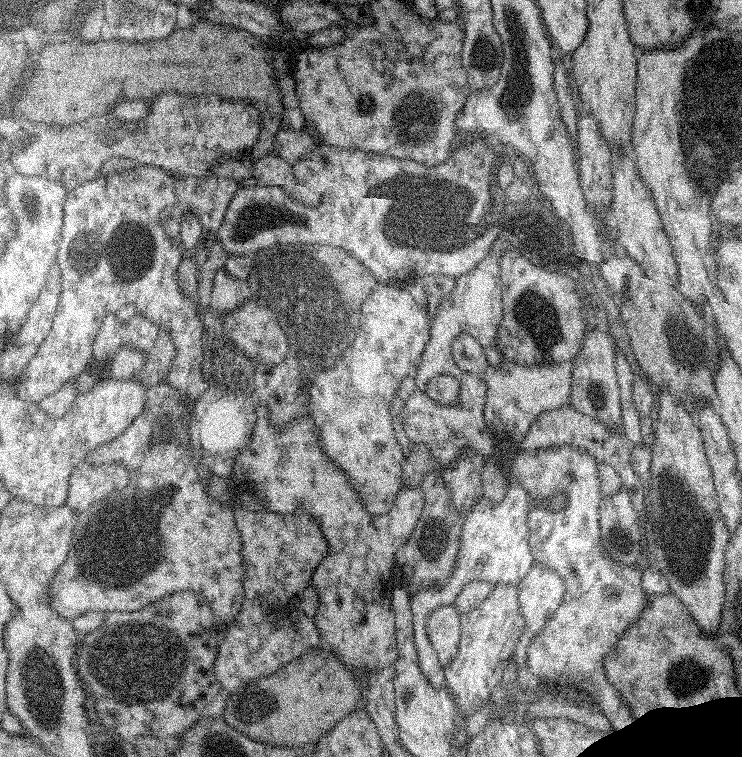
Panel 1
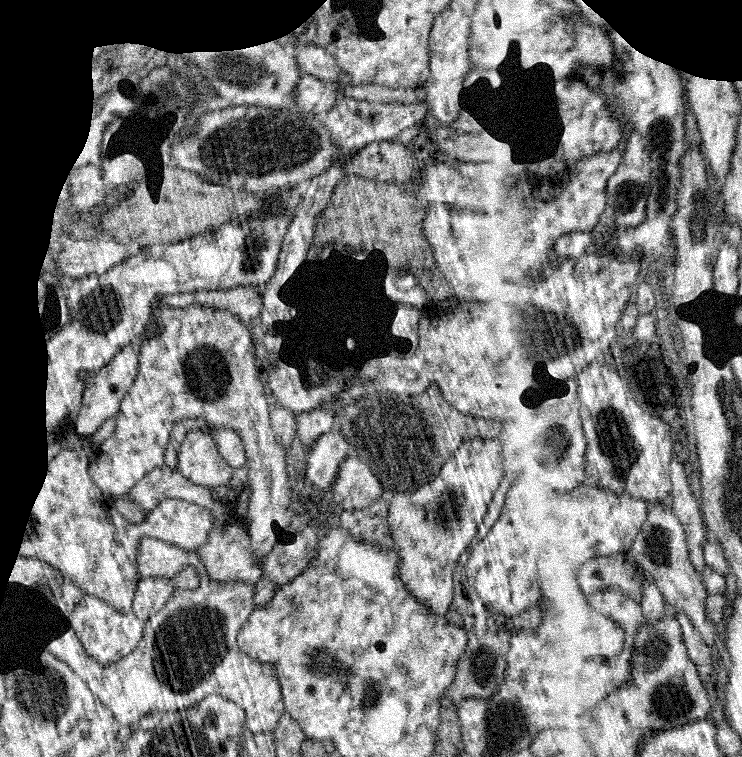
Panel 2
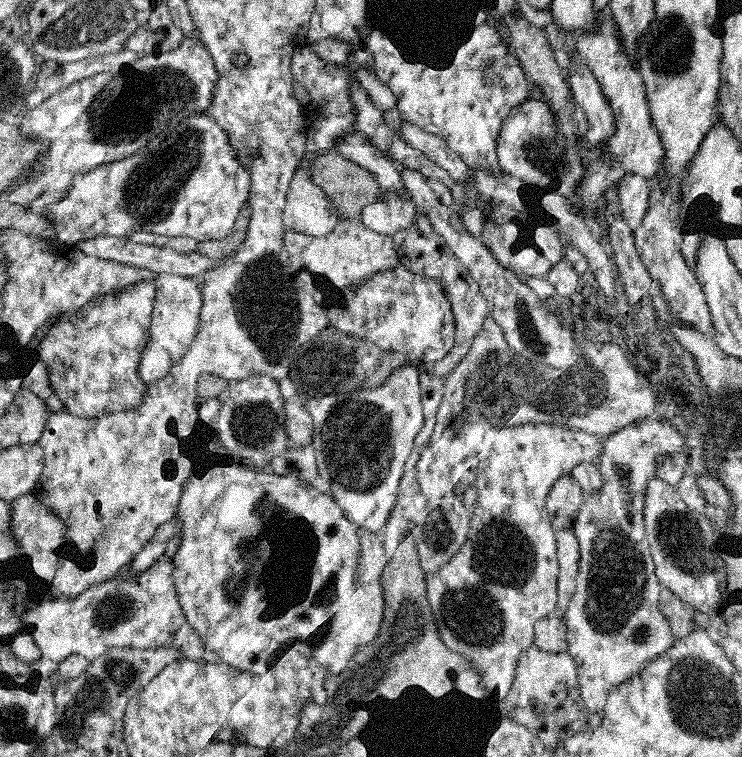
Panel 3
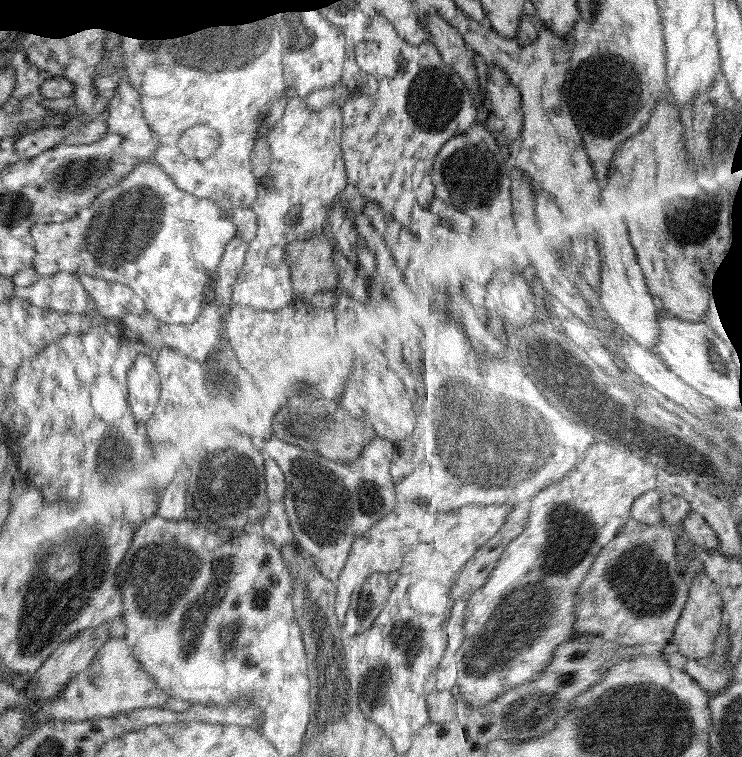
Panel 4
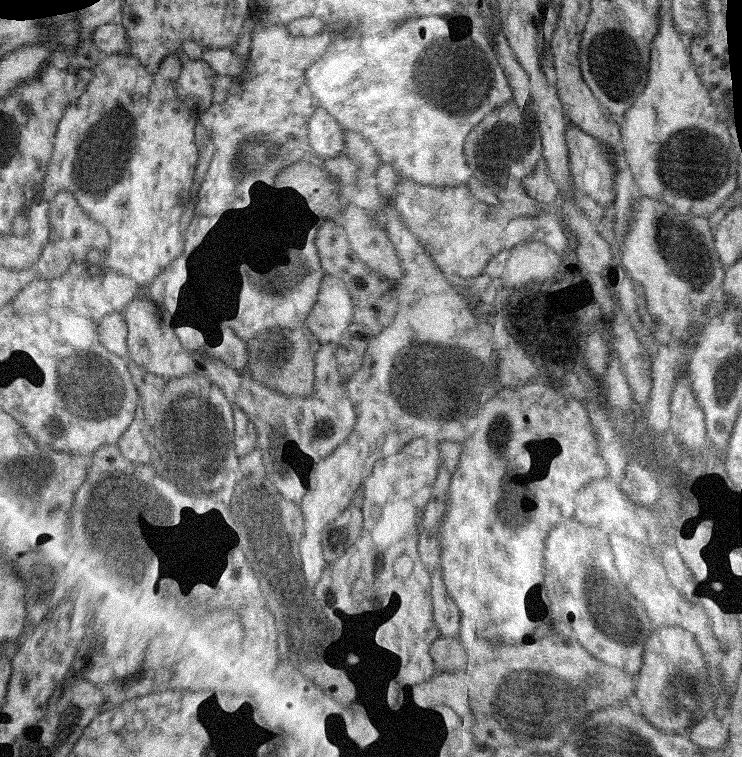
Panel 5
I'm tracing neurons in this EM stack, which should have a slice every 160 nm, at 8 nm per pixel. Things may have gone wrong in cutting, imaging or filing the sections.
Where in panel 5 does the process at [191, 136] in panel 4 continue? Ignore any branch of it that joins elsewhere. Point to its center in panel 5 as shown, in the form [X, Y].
[130, 151]

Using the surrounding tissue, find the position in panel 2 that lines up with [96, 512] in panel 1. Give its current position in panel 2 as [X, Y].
[168, 609]

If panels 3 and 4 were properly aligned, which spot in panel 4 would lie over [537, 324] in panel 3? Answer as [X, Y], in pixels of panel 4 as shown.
[480, 344]

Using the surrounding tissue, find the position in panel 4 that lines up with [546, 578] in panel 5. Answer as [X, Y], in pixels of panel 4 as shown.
[588, 598]

